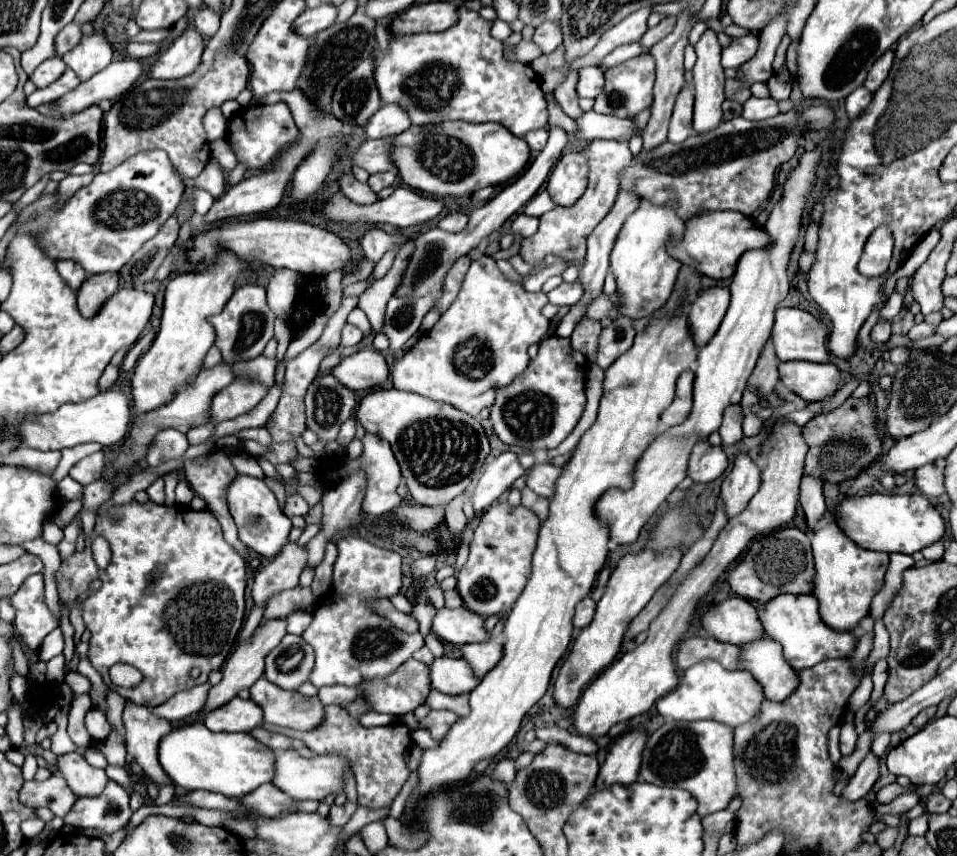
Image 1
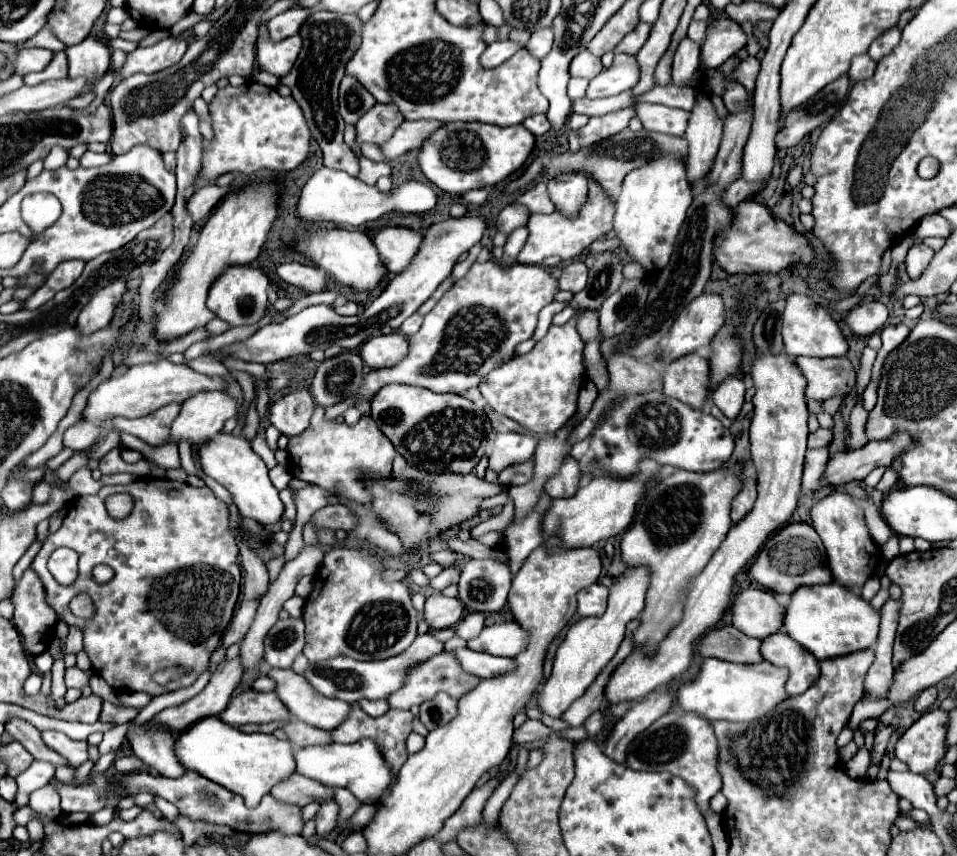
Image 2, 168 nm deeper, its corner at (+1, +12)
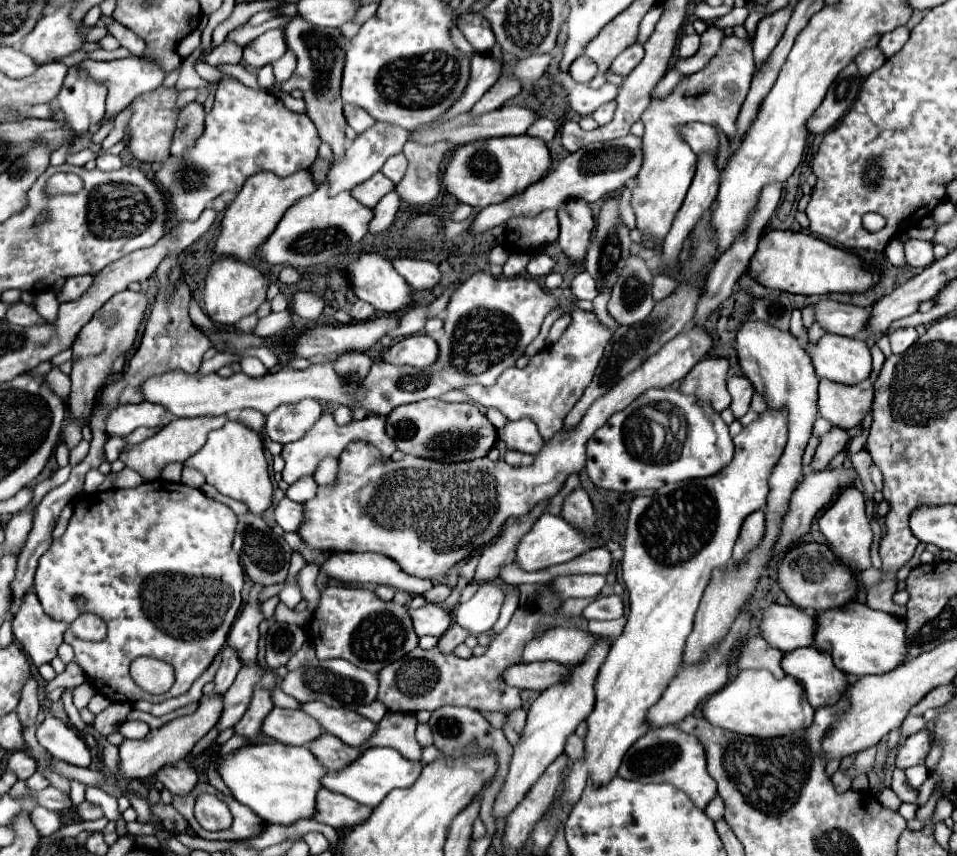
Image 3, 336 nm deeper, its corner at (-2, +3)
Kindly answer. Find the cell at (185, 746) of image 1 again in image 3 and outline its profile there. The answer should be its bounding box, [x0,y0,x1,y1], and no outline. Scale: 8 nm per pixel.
[203,741,325,825]

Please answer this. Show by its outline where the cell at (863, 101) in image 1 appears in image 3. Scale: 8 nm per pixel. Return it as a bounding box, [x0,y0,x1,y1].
[855,47,885,77]

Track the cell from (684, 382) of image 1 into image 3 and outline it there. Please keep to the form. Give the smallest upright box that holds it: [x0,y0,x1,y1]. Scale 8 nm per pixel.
[679,357,731,411]

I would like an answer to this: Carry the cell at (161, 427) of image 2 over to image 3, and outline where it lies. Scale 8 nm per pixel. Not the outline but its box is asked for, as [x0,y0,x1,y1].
[107,403,173,437]

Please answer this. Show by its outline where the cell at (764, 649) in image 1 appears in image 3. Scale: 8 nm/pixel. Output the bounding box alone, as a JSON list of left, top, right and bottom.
[781,647,847,707]

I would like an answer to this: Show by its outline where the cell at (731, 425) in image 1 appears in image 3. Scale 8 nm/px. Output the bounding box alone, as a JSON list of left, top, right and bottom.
[727,377,755,419]

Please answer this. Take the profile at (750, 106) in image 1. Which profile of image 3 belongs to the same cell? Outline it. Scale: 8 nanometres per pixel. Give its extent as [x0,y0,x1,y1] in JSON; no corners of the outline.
[631,35,753,251]

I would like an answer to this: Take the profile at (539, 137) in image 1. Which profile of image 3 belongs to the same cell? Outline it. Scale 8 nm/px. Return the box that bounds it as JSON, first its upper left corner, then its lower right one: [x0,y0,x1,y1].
[527,117,557,141]

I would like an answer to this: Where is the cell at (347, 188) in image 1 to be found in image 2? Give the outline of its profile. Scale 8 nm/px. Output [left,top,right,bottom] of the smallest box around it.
[280,10,362,176]

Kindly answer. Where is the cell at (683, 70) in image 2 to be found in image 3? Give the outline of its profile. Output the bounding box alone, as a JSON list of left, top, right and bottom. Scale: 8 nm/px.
[677,35,699,59]

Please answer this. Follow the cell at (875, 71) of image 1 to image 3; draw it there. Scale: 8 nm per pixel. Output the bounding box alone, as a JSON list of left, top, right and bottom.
[879,27,909,57]

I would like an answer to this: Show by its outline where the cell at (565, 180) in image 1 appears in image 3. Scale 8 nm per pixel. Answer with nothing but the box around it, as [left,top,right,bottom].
[557,199,593,261]

